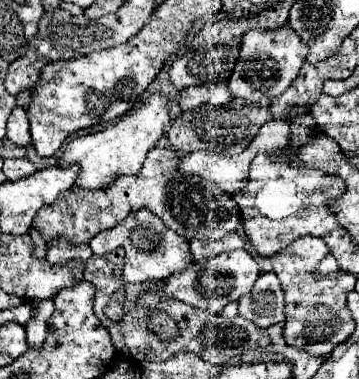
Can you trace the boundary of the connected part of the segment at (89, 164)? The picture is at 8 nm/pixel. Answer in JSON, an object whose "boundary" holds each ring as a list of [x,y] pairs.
{"boundary":[[[152,95],[140,109],[136,109],[130,115],[124,115],[114,125],[86,135],[78,137],[68,143],[64,155],[60,157],[58,165],[68,167],[72,163],[80,165],[80,175],[76,179],[76,185],[82,185],[86,189],[102,189],[108,183],[112,183],[120,175],[134,175],[140,171],[146,153],[156,147],[156,143],[166,133],[166,127],[170,125],[170,105],[168,97],[164,95]]]}

